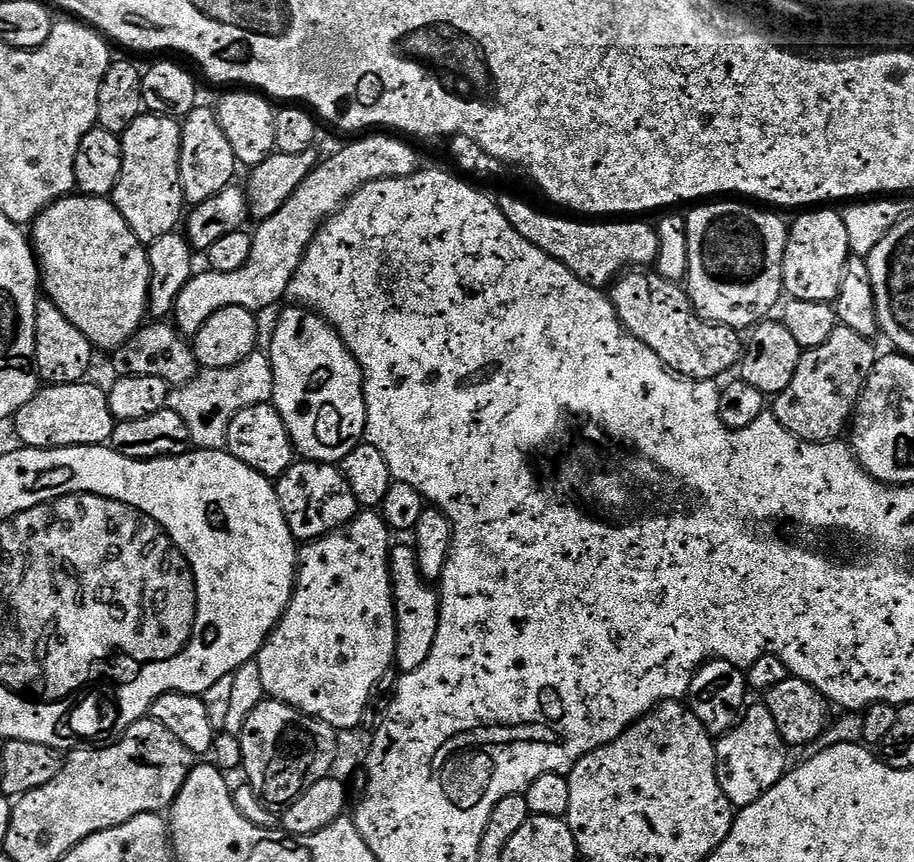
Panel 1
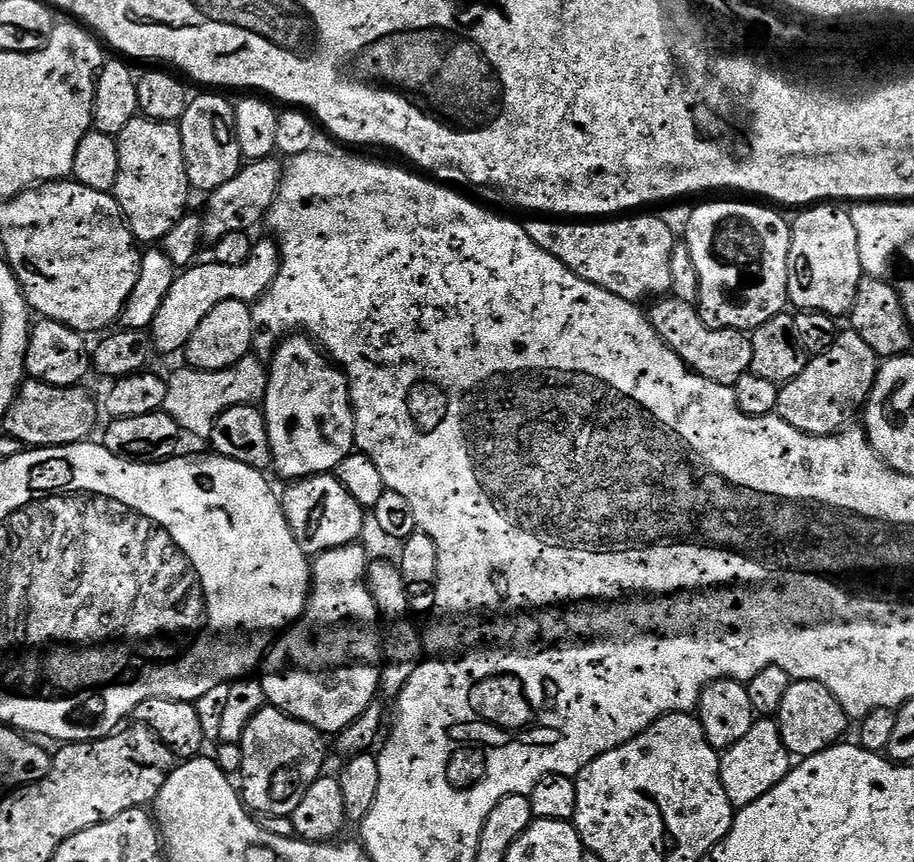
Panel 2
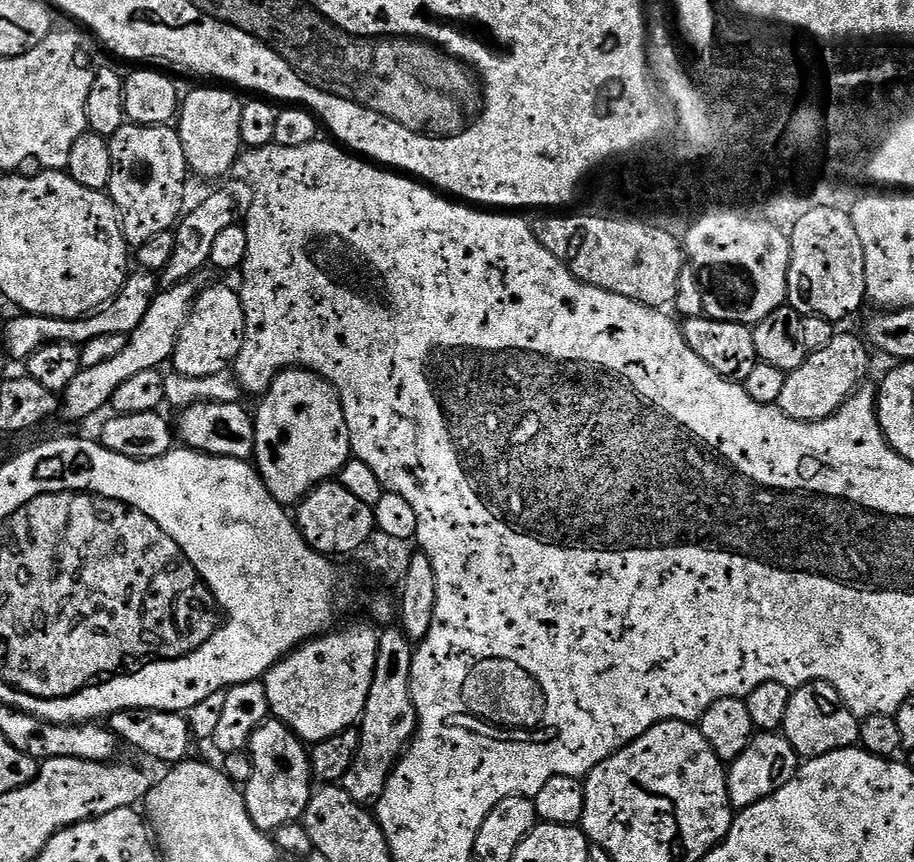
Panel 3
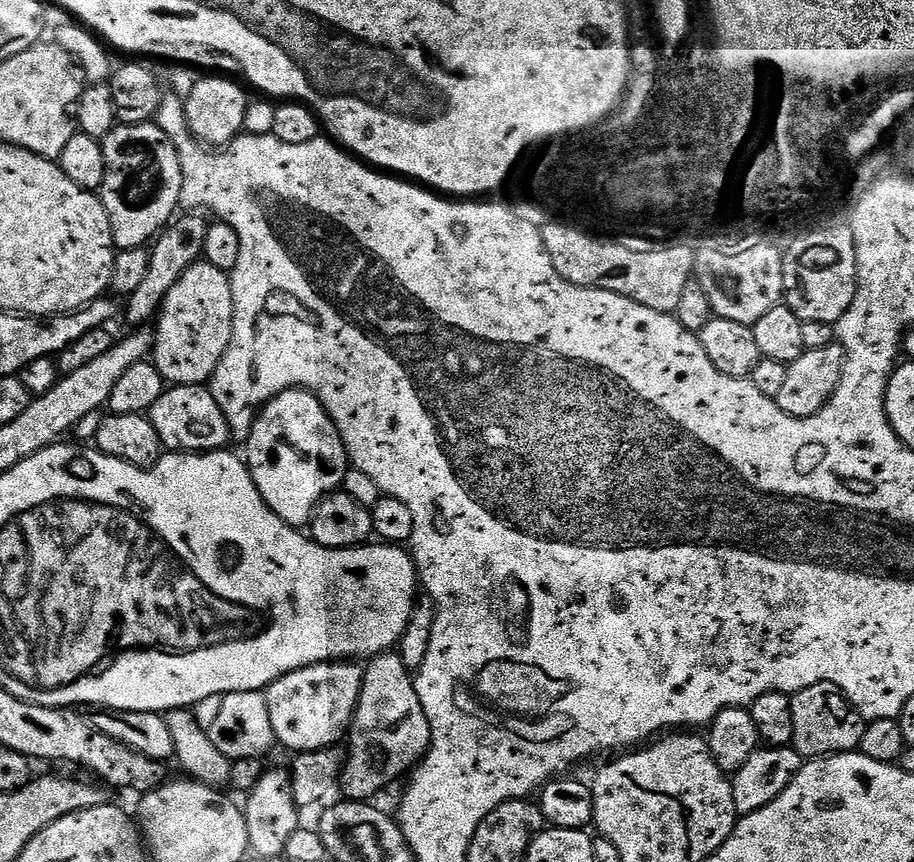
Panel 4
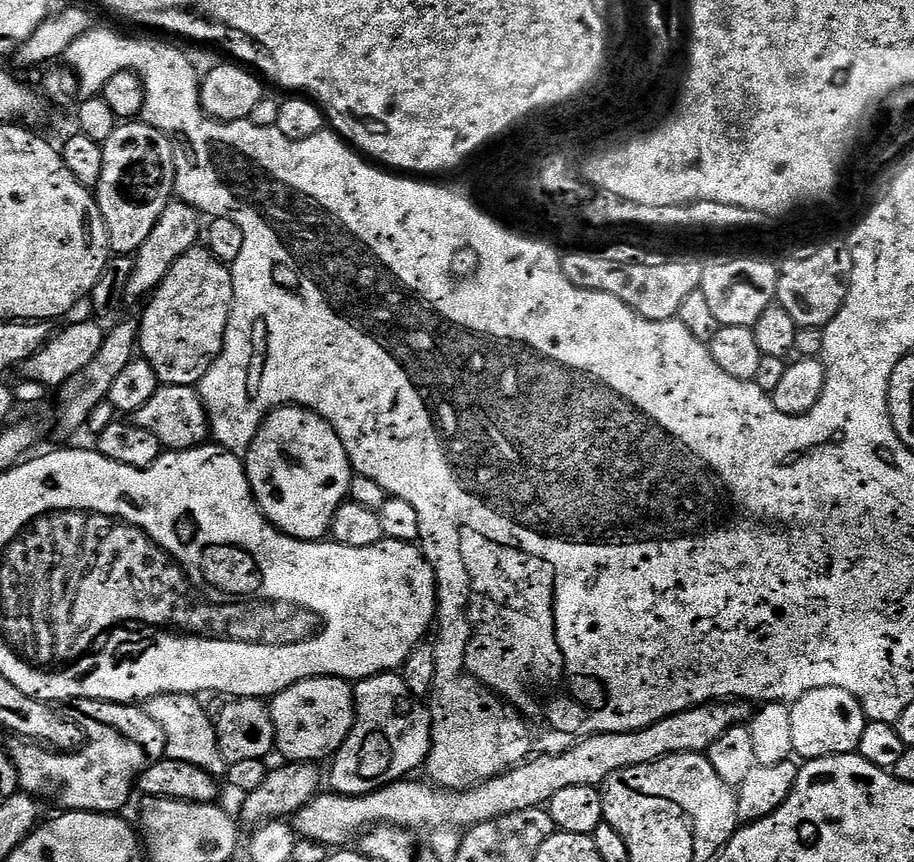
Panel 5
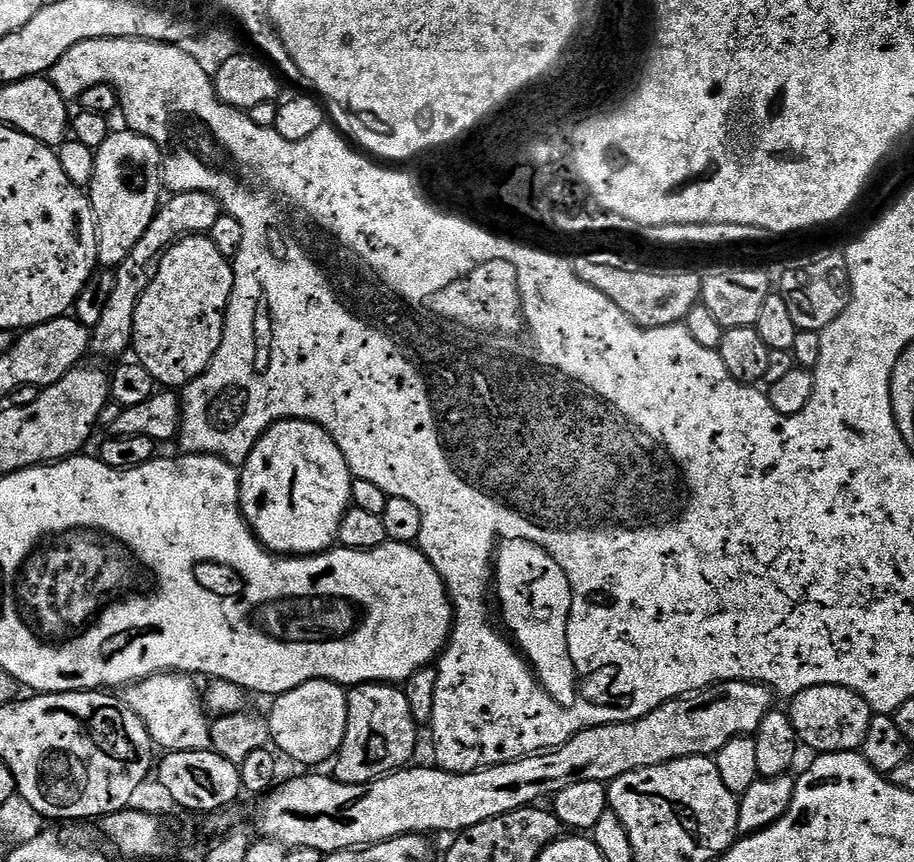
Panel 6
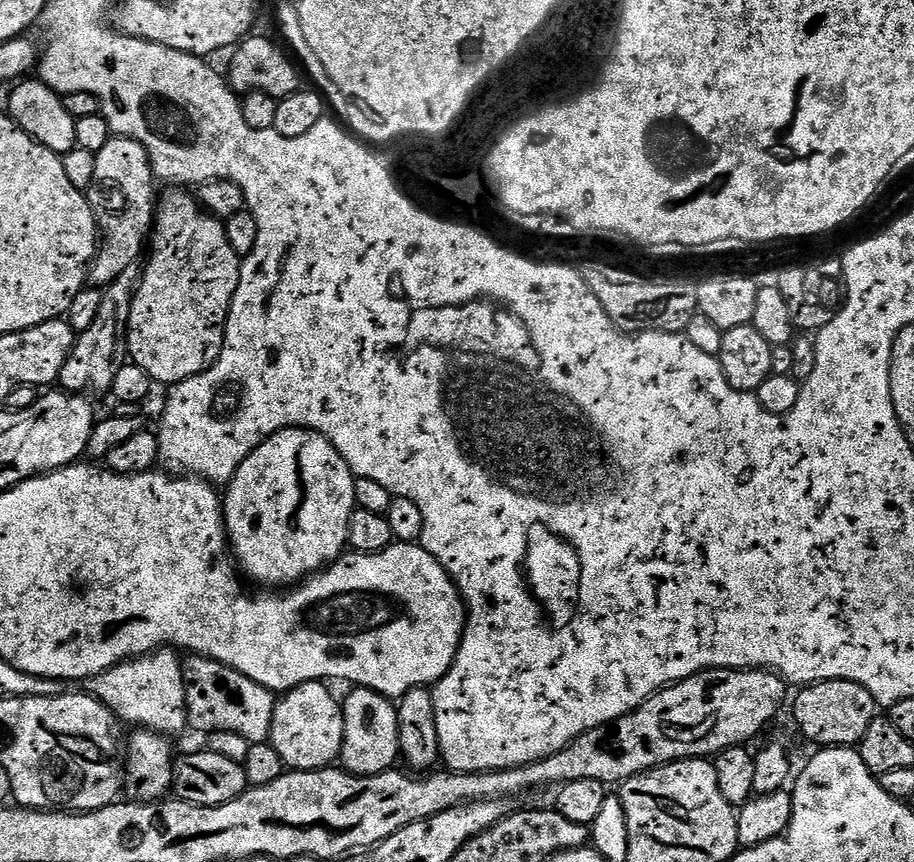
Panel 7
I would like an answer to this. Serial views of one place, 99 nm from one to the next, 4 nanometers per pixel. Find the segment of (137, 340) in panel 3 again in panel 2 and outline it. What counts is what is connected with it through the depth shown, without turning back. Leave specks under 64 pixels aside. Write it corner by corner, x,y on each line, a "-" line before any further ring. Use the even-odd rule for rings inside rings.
257,239
244,264
222,266
215,262
200,263
193,263
177,275
174,286
170,286
170,294
166,294
162,307
158,309
158,314
154,314
150,335
157,353
183,353
188,347
194,330
198,330
198,326
202,326
202,318
206,318
206,314
210,314
210,310
214,310
214,306
227,300
245,302
259,300
278,274
280,250
275,239

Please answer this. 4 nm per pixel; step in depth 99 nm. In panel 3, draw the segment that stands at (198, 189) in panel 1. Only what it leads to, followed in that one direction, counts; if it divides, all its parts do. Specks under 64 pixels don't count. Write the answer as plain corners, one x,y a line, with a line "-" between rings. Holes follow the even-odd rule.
216,86
220,88
196,88
193,90
192,93
185,95
183,97
181,106
180,106
180,115
178,117
178,131
180,134
180,141
182,142
182,150
186,154
186,162
188,163
189,169
193,173
196,172
200,176
205,176
208,180
216,180
219,178
219,176
224,176
227,174
227,172
231,173
233,169
236,167
236,161
240,159
242,155
242,110
244,109
241,97
236,97
235,94
237,93
235,91
229,90
227,87
224,86

